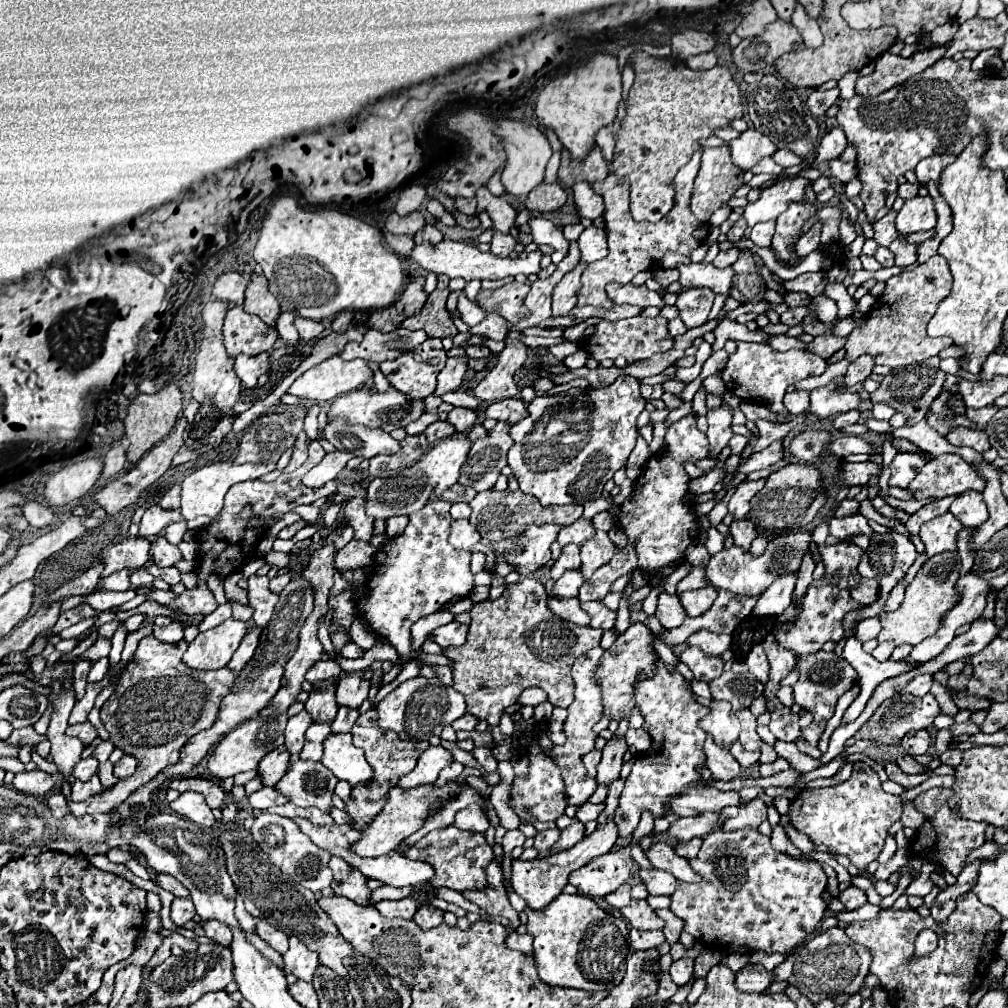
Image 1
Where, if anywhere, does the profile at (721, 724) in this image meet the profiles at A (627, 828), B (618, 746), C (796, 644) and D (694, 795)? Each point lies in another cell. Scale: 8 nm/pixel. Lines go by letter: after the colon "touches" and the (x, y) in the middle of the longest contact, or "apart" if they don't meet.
A: touches (701, 720)
B: apart
C: apart
D: apart

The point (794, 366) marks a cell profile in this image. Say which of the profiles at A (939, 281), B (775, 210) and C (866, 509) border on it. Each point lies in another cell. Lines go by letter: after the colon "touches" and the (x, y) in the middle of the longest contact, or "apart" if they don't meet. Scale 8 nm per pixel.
A: touches (811, 376)
B: apart
C: apart

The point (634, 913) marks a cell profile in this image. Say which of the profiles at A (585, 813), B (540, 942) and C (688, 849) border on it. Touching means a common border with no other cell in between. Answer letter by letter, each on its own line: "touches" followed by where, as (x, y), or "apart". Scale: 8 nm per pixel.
A: apart
B: touches (626, 922)
C: apart

